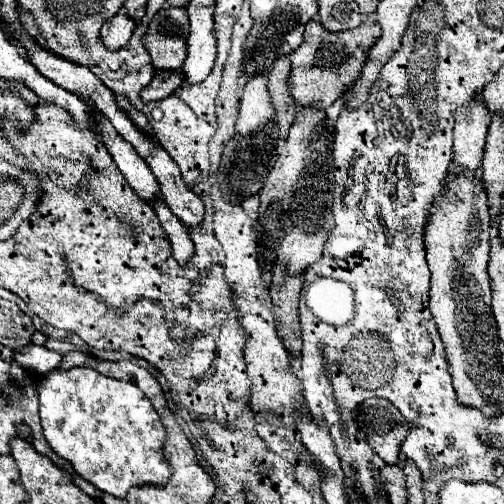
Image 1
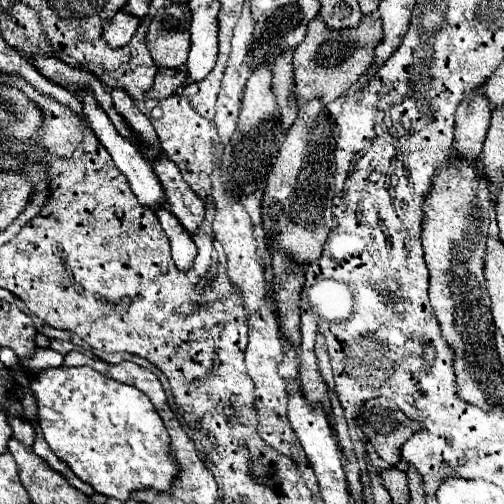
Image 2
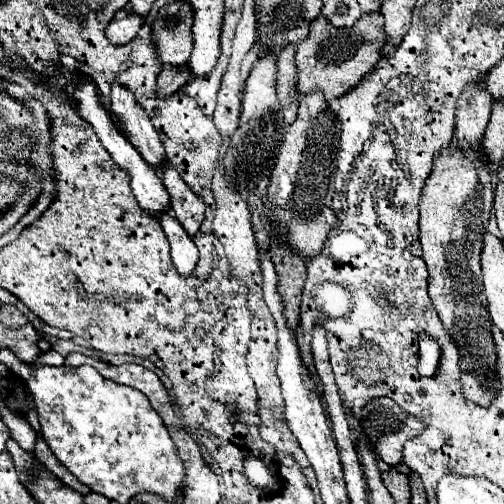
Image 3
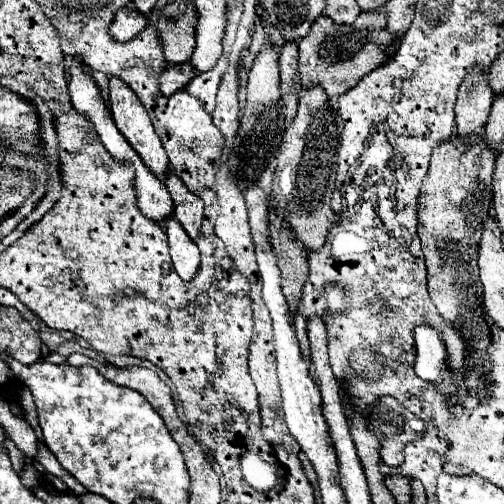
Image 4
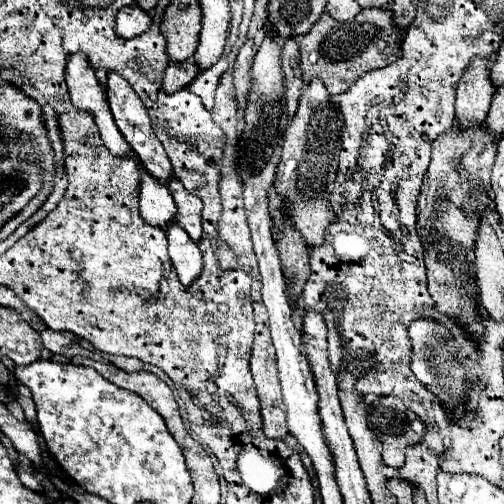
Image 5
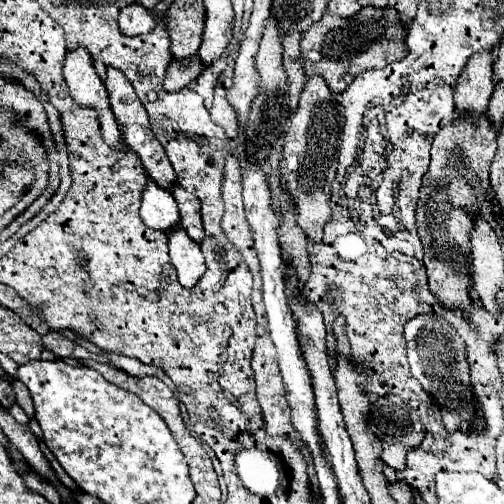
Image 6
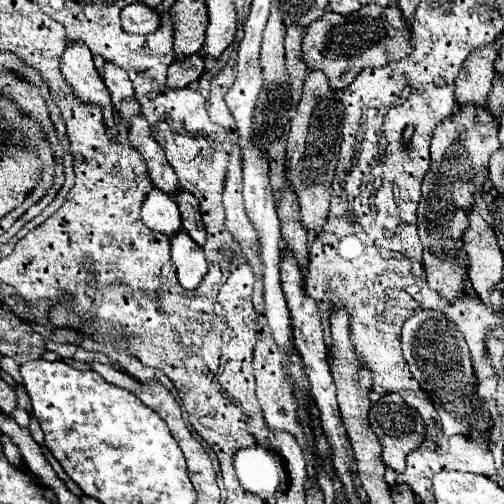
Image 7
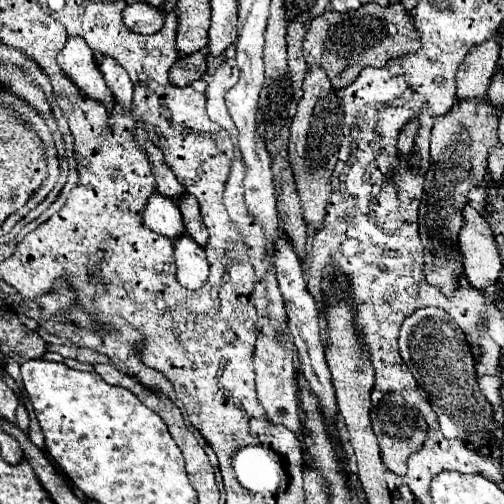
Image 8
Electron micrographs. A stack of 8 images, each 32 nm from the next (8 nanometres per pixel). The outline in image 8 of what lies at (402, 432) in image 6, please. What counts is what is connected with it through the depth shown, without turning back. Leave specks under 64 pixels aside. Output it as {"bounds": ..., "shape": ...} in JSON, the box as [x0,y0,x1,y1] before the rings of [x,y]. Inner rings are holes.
{"bounds":[370,392,428,476],"shape":[[[386,392],[384,398],[372,408],[370,418],[372,418],[372,428],[374,428],[374,434],[378,438],[378,444],[382,448],[382,460],[384,460],[386,468],[390,472],[394,472],[396,476],[404,476],[408,456],[416,450],[420,450],[422,444],[426,442],[426,436],[428,436],[428,424],[420,416],[420,410],[410,406],[402,398],[402,394]]]}

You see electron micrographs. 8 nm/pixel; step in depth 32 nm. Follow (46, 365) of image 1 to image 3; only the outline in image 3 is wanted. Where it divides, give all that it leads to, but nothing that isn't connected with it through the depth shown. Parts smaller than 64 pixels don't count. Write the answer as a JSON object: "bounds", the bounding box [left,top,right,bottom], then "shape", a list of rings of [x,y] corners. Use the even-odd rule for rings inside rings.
{"bounds":[34,350,64,366],"shape":[[[48,350],[44,354],[40,354],[40,358],[34,364],[52,364],[52,366],[62,366],[64,364],[64,356],[60,356],[56,350]]]}

